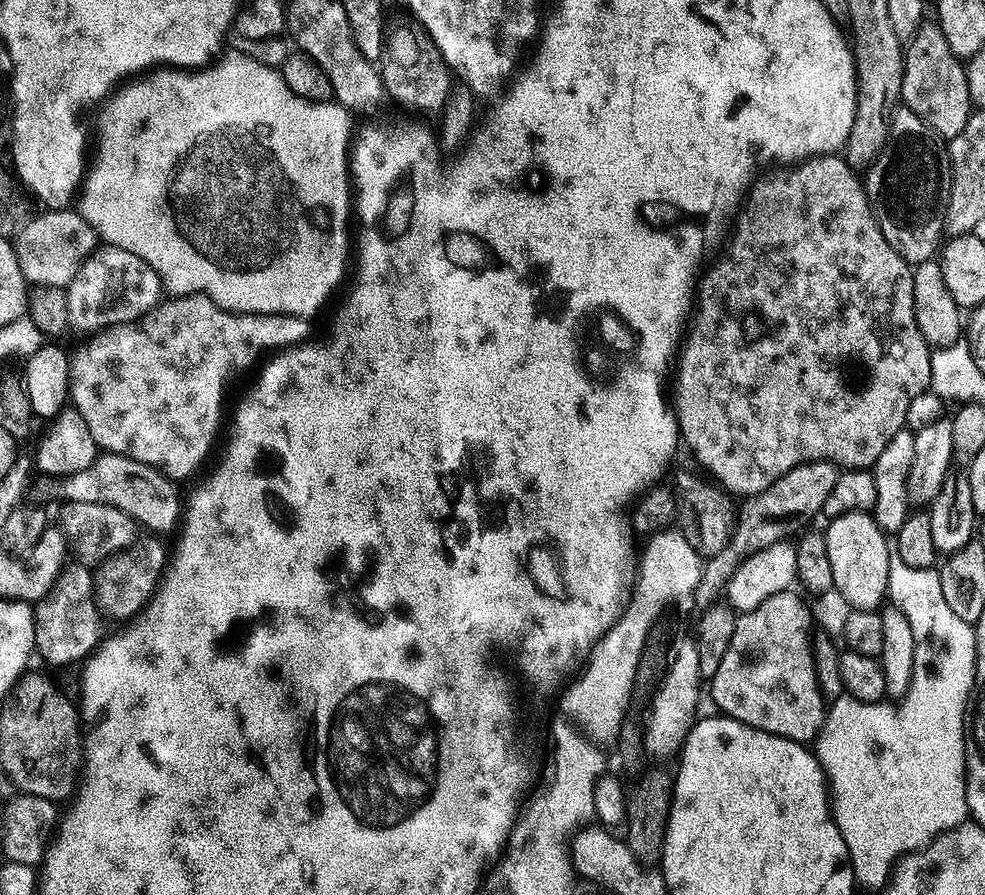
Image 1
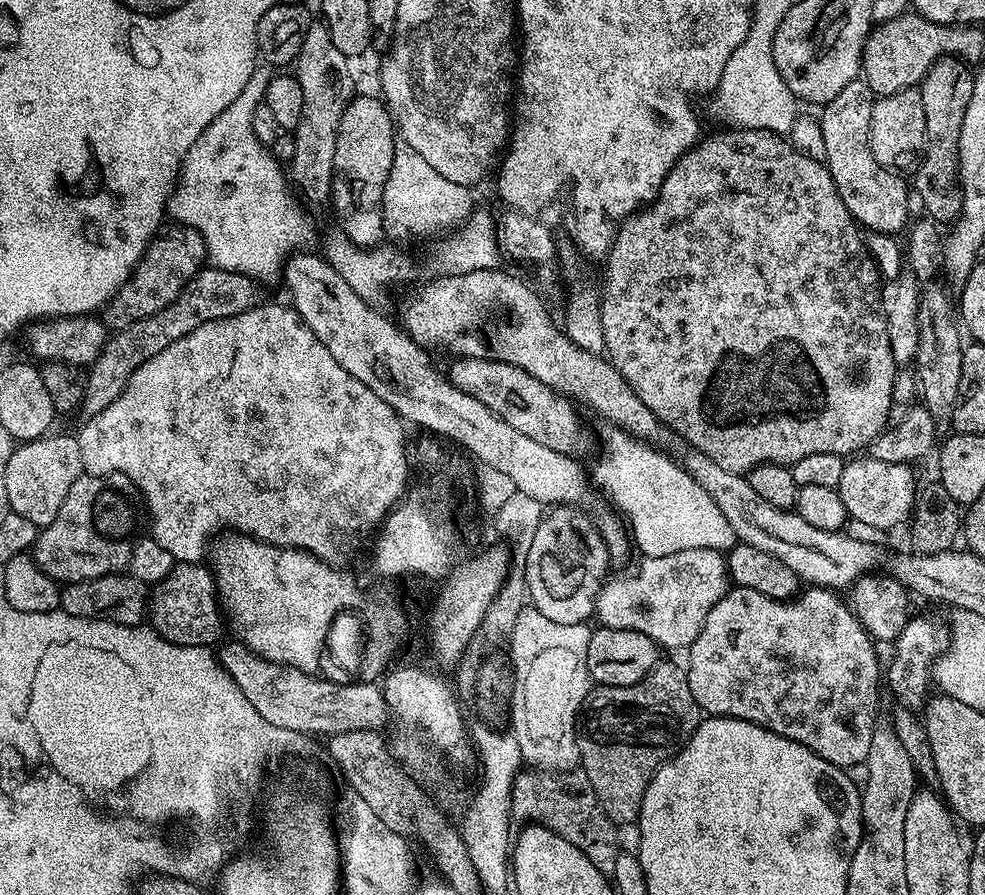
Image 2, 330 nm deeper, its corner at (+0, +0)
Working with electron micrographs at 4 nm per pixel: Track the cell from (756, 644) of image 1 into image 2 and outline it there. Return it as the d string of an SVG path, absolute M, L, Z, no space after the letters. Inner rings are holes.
M808 586L795 598L790 600L775 600L766 594L758 594L758 590L749 588L733 587L718 603L706 614L704 625L700 627L698 638L694 638L691 648L687 649L688 664L686 671L690 690L694 694L696 704L701 713L708 716L729 716L735 720L748 720L780 736L790 738L826 758L826 762L837 764L839 768L852 770L855 764L863 765L870 754L870 742L872 733L878 727L876 721L876 703L880 700L880 688L882 692L882 664L876 657L877 645L874 643L868 631L860 625L860 619L852 613L851 607L839 600L837 593L831 588Z

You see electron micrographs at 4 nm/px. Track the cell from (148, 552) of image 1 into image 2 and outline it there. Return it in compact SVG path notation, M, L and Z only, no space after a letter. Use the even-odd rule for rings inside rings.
M173 563L170 574L161 584L155 585L150 592L150 624L163 640L171 644L180 644L184 648L208 648L212 644L221 643L220 635L226 628L226 620L222 615L222 601L216 590L216 582L211 571L204 569L203 563Z

